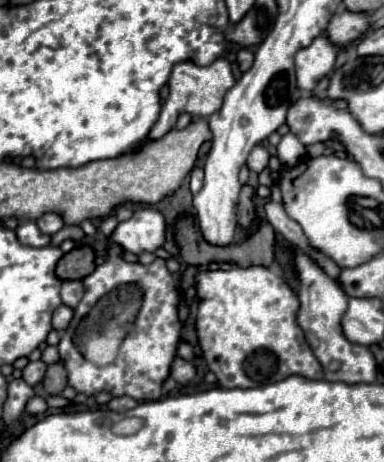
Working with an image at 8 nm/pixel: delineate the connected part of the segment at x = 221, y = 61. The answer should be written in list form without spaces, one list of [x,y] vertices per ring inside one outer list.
[[[216,58],[208,66],[198,66],[192,60],[184,60],[184,62],[180,62],[172,68],[168,86],[170,86],[170,96],[164,102],[162,114],[160,114],[158,122],[154,124],[154,128],[150,130],[146,140],[156,140],[156,138],[164,136],[174,126],[176,116],[180,112],[188,112],[188,114],[194,114],[194,116],[200,116],[200,118],[208,118],[210,114],[214,114],[222,106],[224,94],[234,86],[234,74],[232,74],[230,62],[226,58]]]

